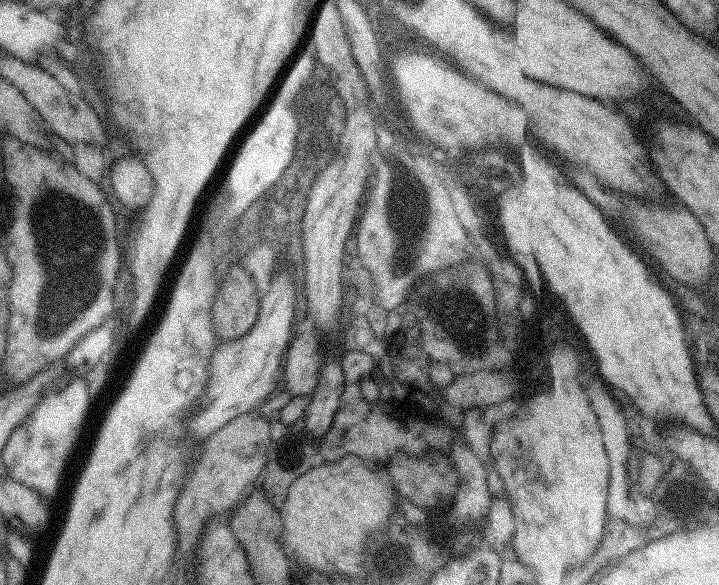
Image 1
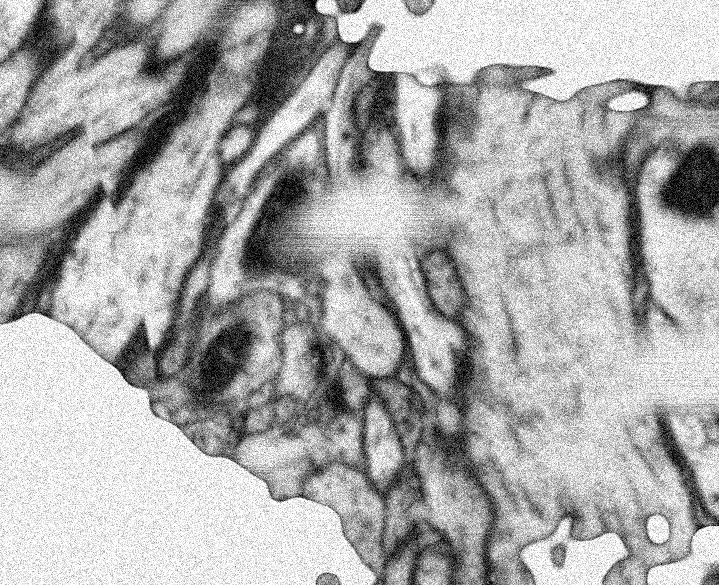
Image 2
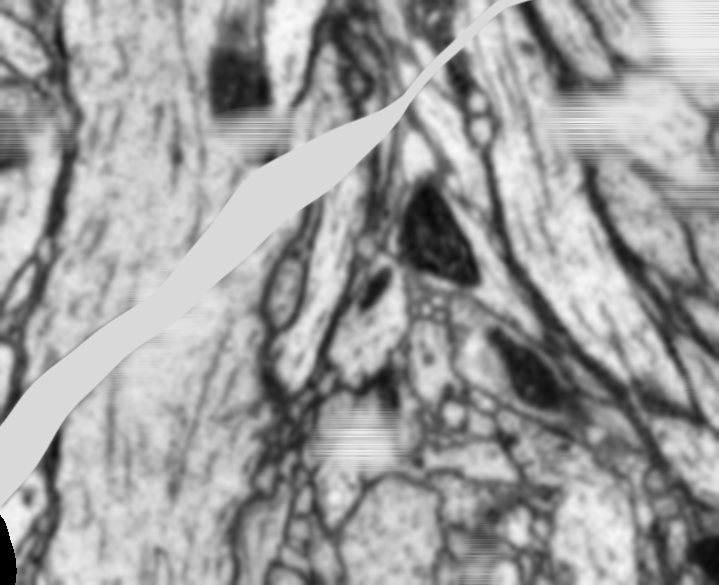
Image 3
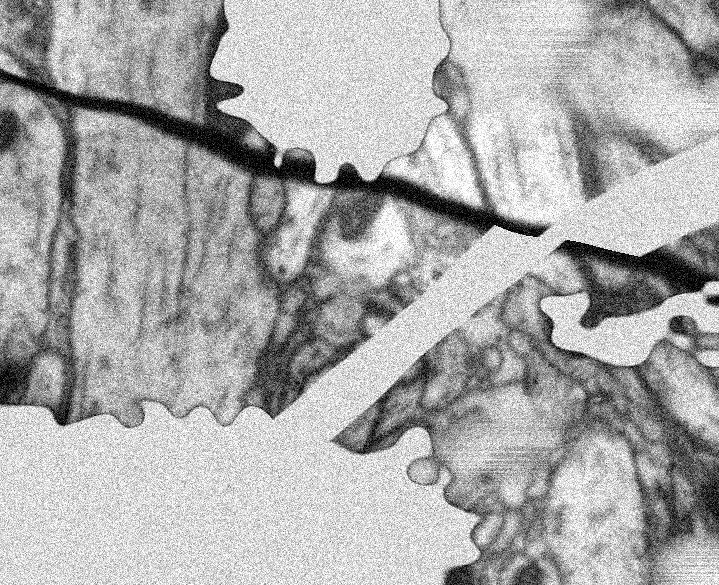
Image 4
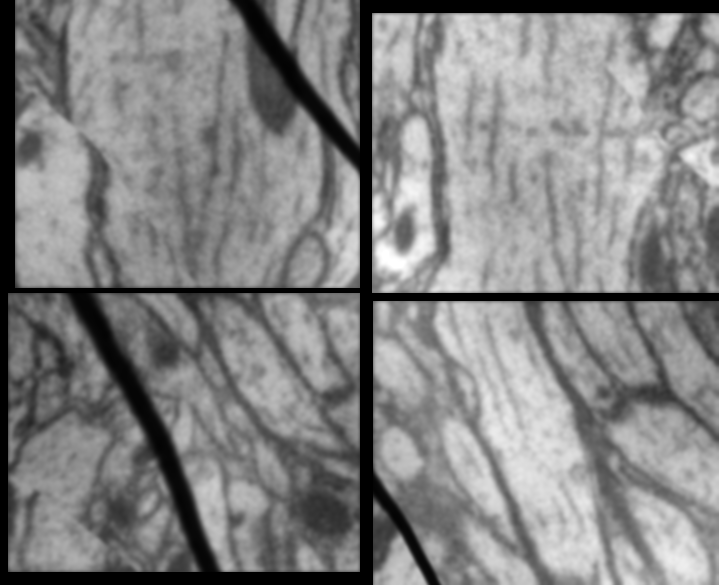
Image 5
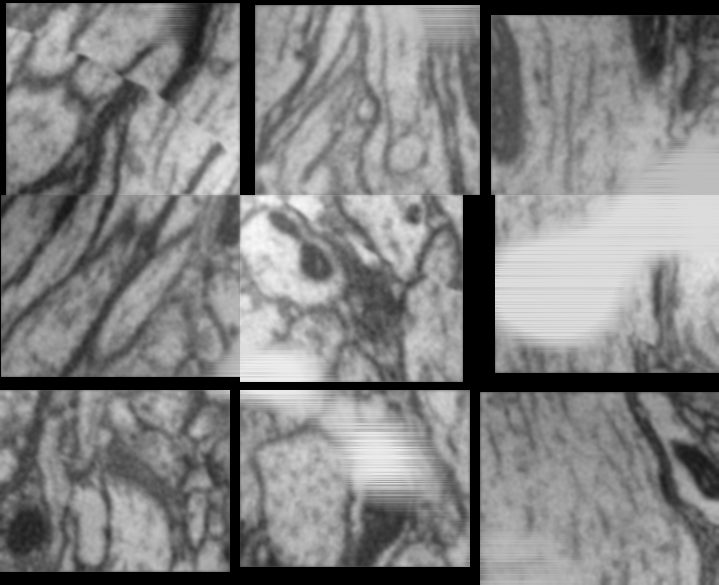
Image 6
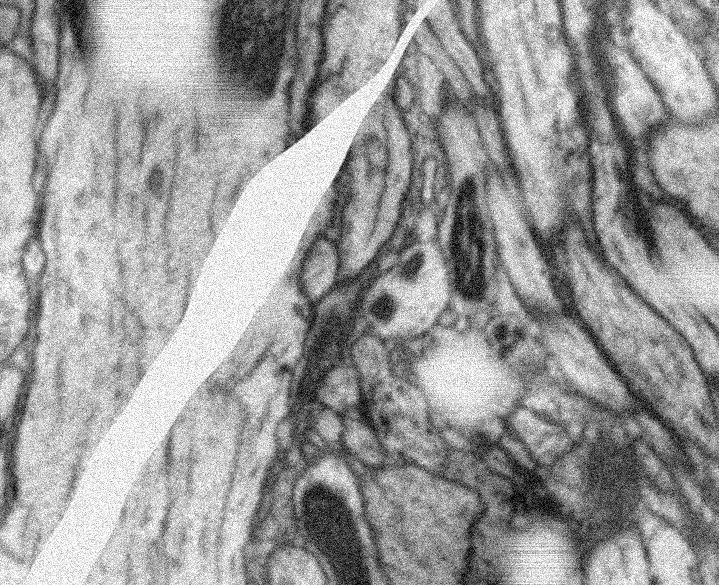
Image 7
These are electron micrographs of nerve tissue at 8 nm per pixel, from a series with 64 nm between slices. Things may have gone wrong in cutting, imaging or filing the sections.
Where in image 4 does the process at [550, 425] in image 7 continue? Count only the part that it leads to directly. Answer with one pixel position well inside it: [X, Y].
[594, 504]

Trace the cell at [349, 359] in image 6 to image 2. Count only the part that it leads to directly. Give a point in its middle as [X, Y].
[397, 398]

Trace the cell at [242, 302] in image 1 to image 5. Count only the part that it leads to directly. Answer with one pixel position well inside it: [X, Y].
[308, 262]

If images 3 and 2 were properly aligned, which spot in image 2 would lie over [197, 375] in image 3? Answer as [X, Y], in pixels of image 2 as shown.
[518, 367]

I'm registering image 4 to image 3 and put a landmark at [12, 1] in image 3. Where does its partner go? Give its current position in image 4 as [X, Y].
[2, 32]

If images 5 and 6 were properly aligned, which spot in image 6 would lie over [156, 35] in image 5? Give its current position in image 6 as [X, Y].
[598, 88]

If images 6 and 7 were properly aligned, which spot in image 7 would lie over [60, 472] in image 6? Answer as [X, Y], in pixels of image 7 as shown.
[684, 509]

